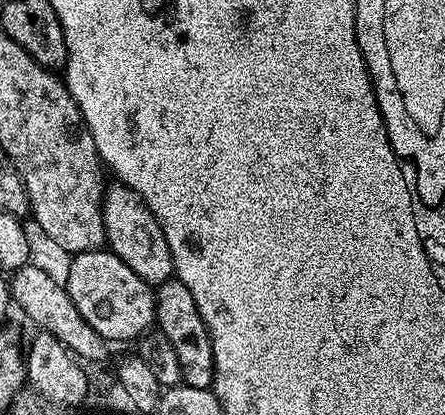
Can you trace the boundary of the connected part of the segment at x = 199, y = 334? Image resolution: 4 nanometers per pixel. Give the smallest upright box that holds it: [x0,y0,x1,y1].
[155,278,215,390]

